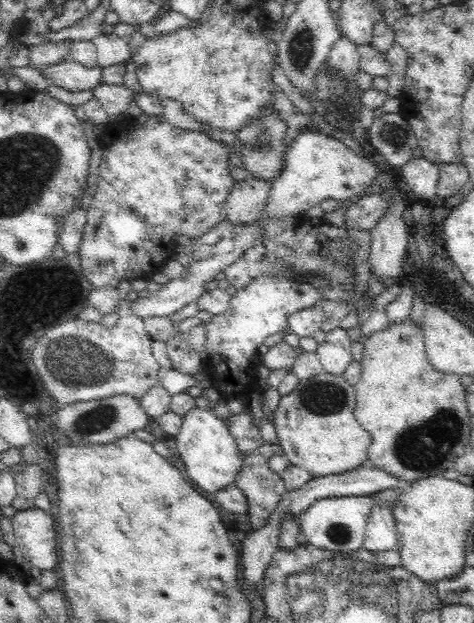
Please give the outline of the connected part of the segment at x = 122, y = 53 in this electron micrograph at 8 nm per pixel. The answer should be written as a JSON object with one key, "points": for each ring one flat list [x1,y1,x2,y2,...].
{"points":[[104,33,93,37,95,52,98,56,98,66,105,68,119,63,125,63,132,58,129,47,129,37,119,37,115,33]]}

